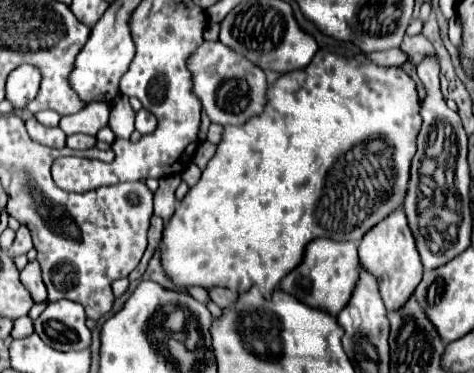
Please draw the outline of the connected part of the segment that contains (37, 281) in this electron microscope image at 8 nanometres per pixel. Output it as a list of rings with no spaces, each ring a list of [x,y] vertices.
[[[29,261],[25,265],[25,269],[21,271],[21,283],[29,289],[35,303],[47,299],[47,289],[45,289],[45,283],[39,271],[39,261]]]

